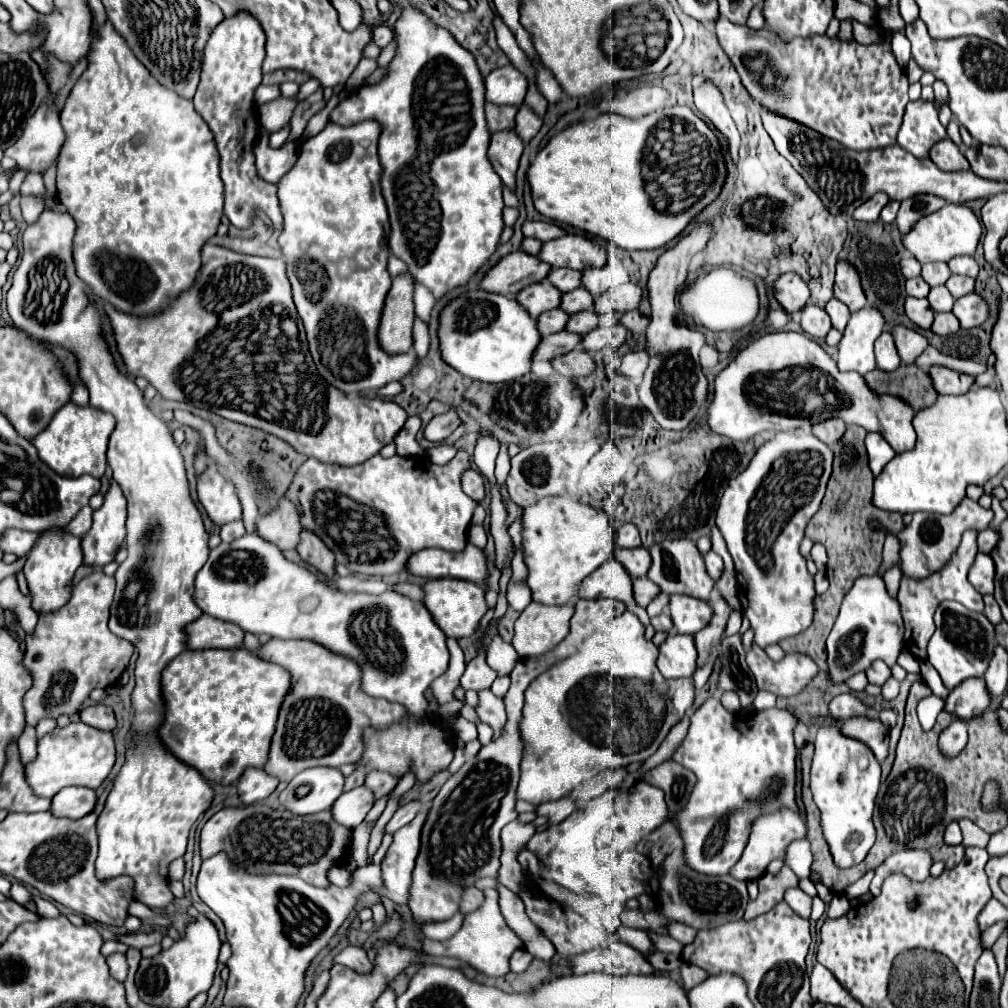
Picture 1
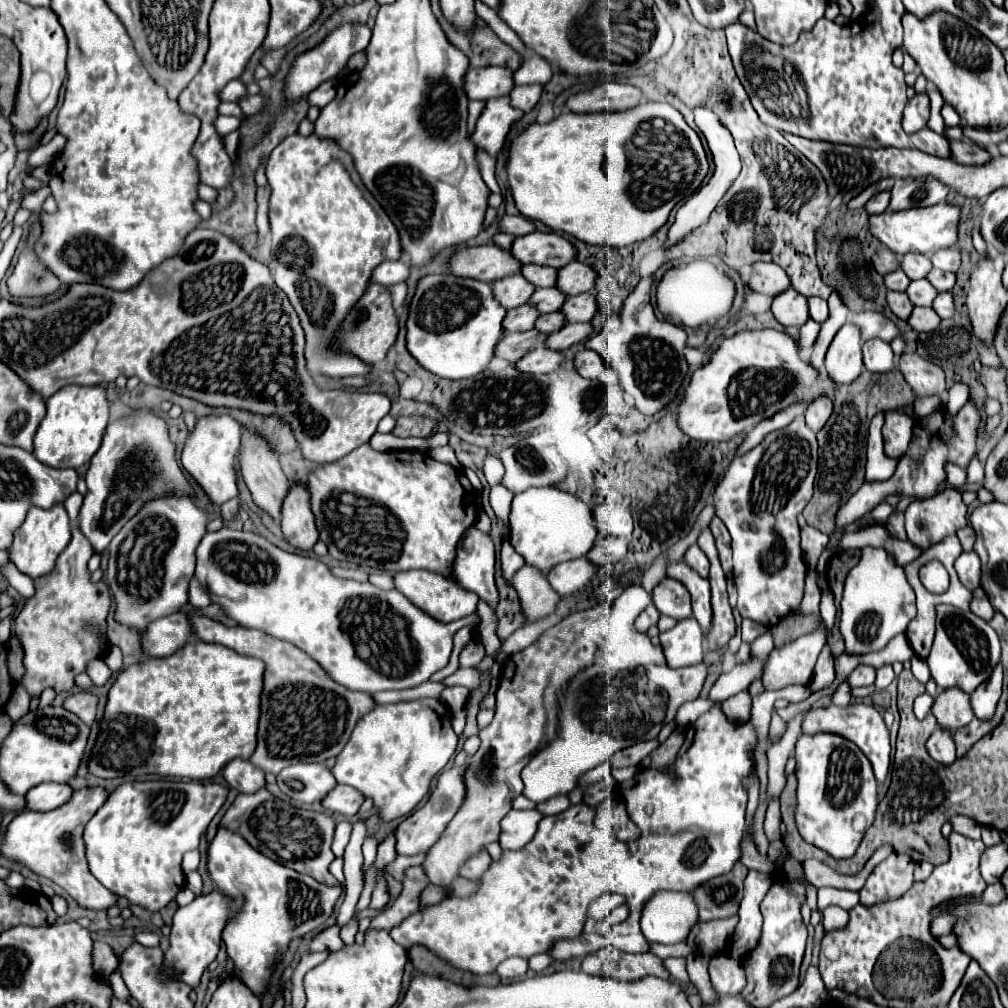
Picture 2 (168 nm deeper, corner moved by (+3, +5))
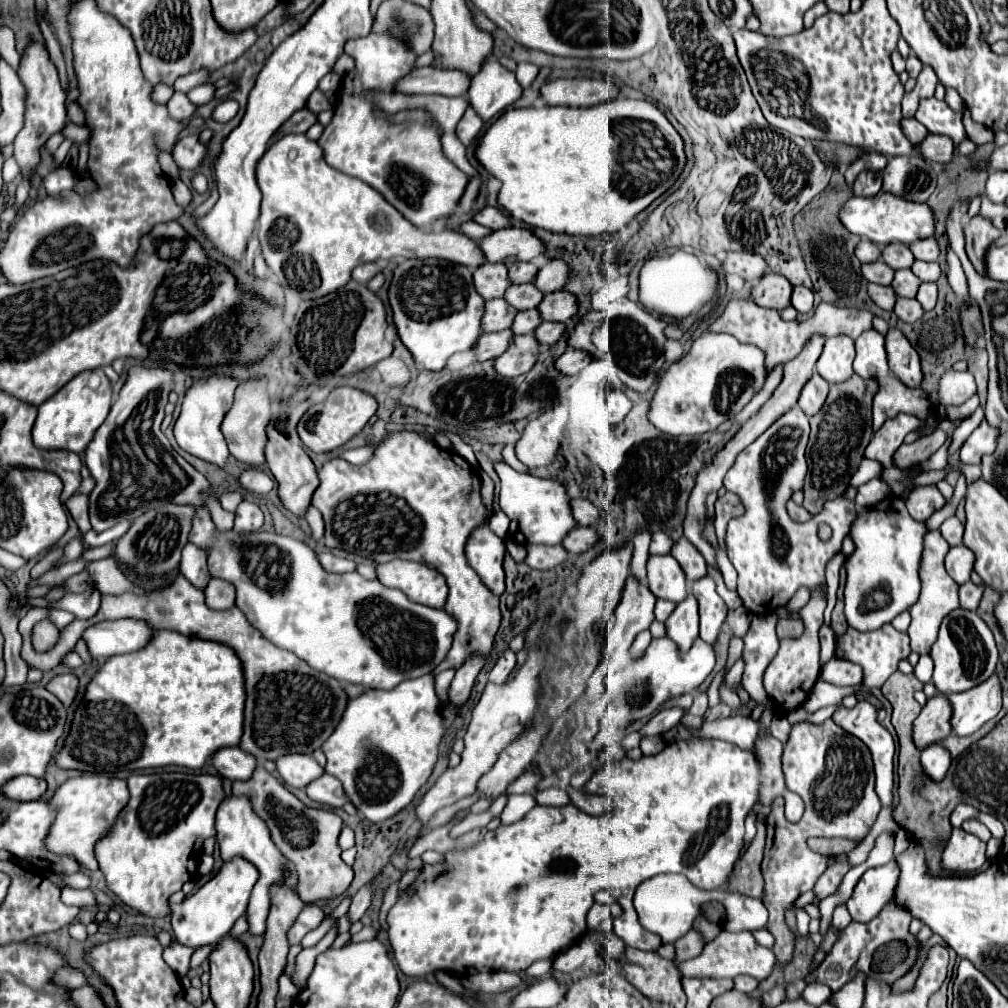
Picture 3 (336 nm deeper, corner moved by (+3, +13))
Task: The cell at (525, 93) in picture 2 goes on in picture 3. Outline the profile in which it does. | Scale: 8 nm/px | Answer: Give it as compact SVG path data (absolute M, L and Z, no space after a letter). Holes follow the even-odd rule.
M518 63L516 79L518 79L518 83L522 87L528 87L534 81L536 75L538 75L538 67L536 65L532 65L532 63Z

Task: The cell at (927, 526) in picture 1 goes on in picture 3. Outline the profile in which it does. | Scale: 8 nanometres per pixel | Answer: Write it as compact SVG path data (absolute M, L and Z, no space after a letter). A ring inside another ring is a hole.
M924 485L924 487L914 487L906 499L906 507L916 521L926 521L934 511L938 511L946 499L942 493L936 489L936 485Z

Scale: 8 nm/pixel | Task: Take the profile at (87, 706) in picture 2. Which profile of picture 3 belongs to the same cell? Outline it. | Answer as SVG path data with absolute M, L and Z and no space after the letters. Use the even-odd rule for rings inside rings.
M62 673L62 675L56 675L54 679L50 679L46 689L52 695L56 695L64 705L70 705L78 691L78 679L74 673Z

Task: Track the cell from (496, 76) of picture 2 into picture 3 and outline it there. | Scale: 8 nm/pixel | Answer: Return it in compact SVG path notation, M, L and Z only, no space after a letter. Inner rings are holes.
M432 67L414 69L400 83L396 83L396 93L440 93L448 97L466 95L470 79L460 71L440 71Z

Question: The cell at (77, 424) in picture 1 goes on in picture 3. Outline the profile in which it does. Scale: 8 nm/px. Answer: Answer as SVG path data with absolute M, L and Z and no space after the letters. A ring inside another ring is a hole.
M102 369L84 371L70 379L52 399L46 399L38 407L38 419L34 423L34 445L38 449L66 449L72 453L82 453L92 441L96 427L104 423L112 405L112 385Z

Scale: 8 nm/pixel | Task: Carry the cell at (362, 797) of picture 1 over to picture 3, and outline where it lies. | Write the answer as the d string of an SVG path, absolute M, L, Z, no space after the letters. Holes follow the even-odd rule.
M324 773L324 775L320 775L320 779L314 779L312 783L308 783L308 787L304 791L312 801L324 803L328 807L342 807L348 801L340 781L328 773Z

